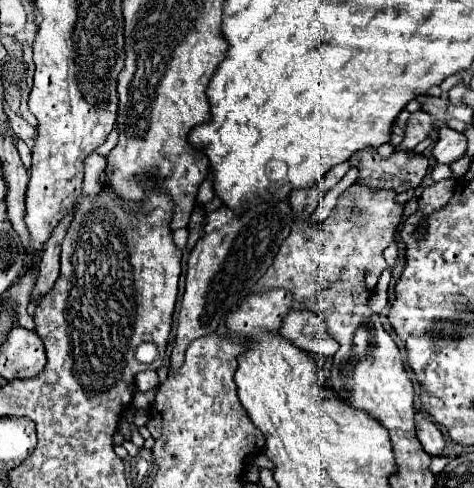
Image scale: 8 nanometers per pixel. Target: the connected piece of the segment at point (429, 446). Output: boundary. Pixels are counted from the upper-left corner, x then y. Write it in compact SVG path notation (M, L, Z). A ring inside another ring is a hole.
M415 415L415 423L417 423L417 439L421 441L423 449L429 453L429 455L443 455L443 449L445 449L445 439L443 439L443 433L437 429L437 425L425 417L425 415Z

